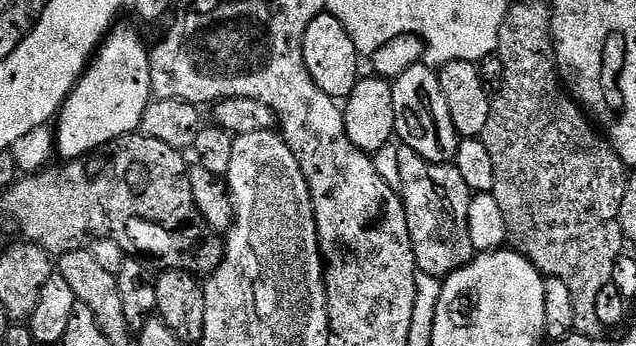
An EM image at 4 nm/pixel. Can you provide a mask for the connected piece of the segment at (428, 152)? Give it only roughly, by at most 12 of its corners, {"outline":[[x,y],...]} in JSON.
{"outline":[[425,64],[393,79],[394,134],[431,164],[460,141],[438,75]]}

